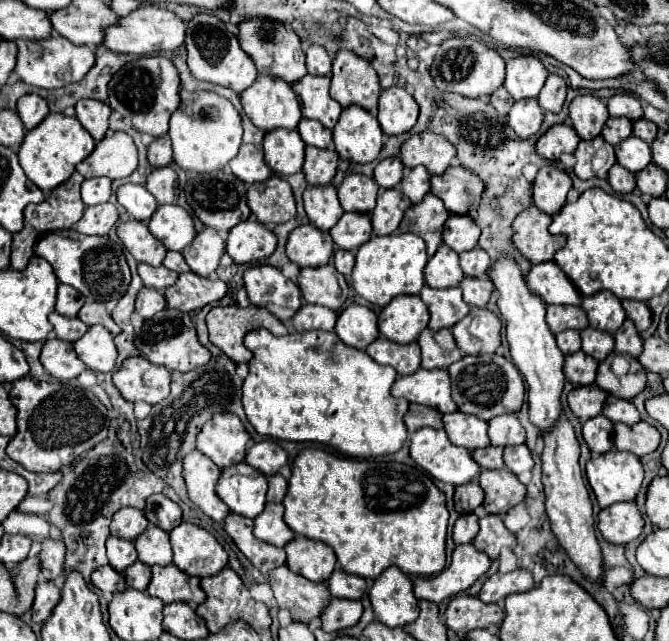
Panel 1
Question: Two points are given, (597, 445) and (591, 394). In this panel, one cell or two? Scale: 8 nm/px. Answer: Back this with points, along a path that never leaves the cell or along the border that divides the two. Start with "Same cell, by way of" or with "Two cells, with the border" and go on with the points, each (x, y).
Two cells, with the border (582, 424), (589, 420), (589, 418), (594, 418), (595, 416), (598, 416), (602, 413)

